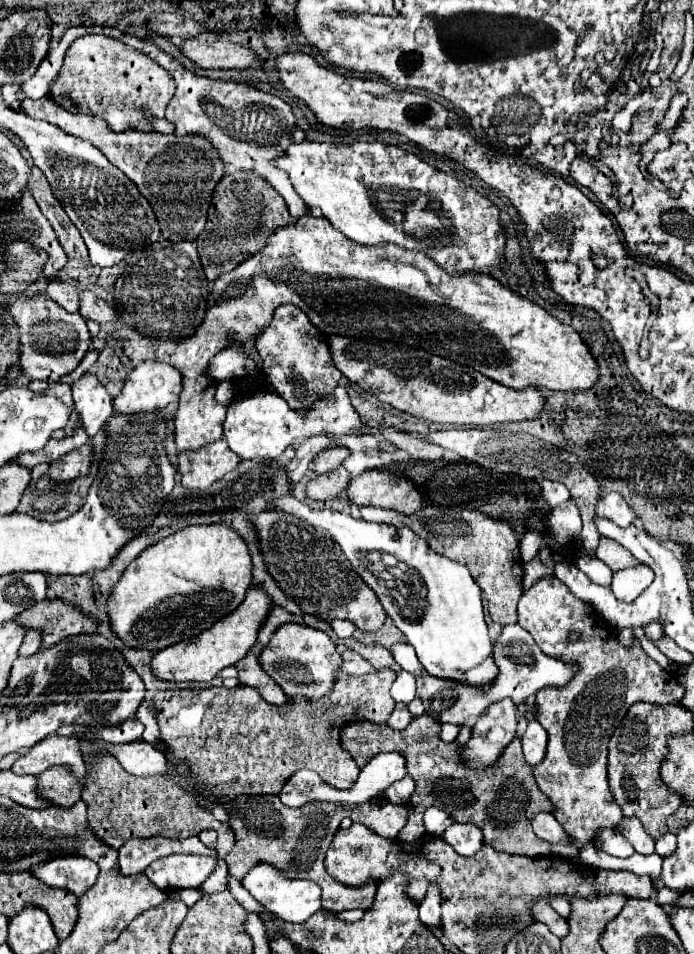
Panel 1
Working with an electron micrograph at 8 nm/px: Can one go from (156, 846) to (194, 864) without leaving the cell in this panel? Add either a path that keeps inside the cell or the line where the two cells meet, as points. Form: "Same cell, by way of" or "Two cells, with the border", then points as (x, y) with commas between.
Two cells, with the border (145, 872), (145, 869), (149, 867), (151, 863), (154, 863), (157, 859), (174, 854), (209, 856), (214, 857), (217, 861)

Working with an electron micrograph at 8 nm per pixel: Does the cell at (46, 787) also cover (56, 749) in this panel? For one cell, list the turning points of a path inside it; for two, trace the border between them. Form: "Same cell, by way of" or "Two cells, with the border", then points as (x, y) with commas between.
Two cells, with the border (36, 776), (40, 775), (43, 771), (49, 769), (49, 767), (63, 766), (66, 767), (79, 781), (81, 781)

